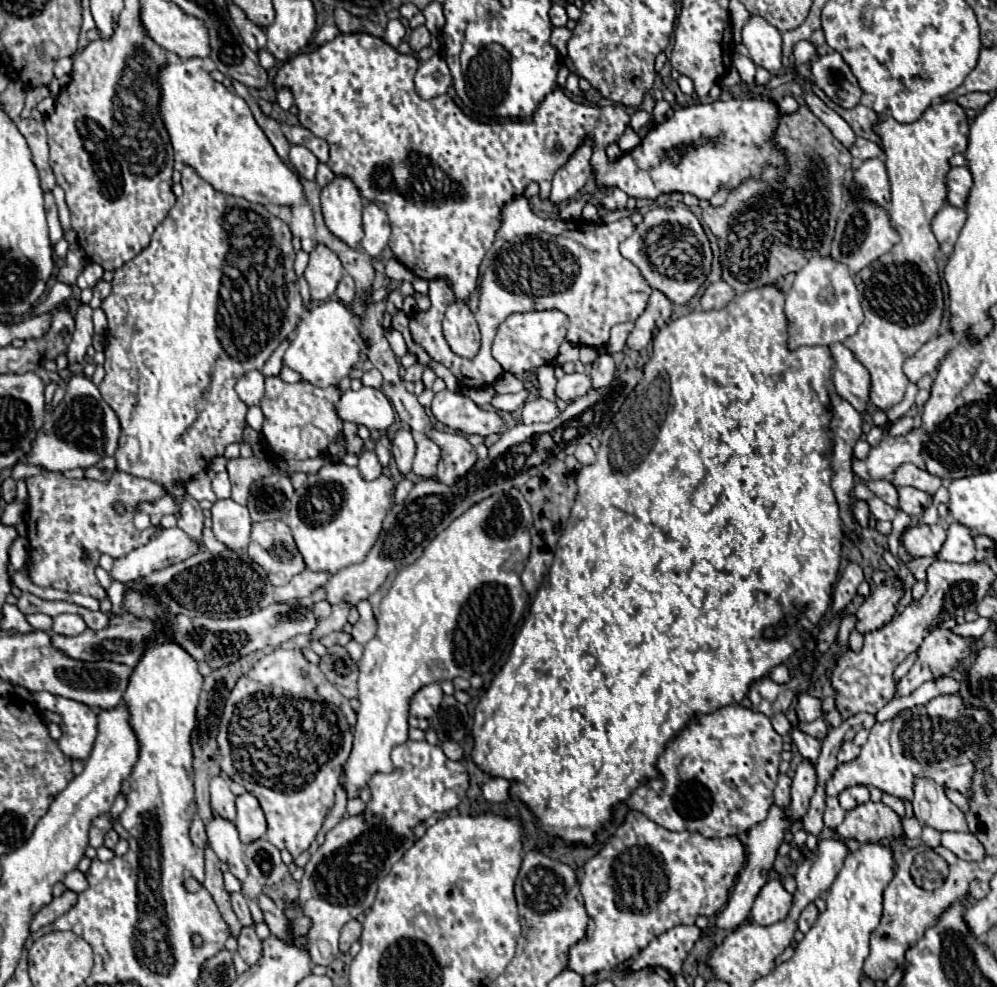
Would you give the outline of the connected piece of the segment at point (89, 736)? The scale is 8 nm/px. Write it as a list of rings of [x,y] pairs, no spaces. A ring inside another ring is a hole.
[[[36,692],[34,702],[50,712],[56,712],[62,716],[64,724],[61,725],[62,738],[58,740],[60,750],[70,760],[86,760],[90,756],[90,750],[94,746],[96,738],[96,714],[90,706],[54,696],[50,692]]]

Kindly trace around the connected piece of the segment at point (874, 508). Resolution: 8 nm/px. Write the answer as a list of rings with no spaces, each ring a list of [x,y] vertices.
[[[880,498],[868,500],[868,506],[870,506],[870,512],[872,512],[878,520],[894,520],[894,516],[896,516],[896,508],[888,506],[888,504],[882,502]]]

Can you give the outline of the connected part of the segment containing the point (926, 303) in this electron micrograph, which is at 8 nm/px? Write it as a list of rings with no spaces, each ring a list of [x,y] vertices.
[[[940,102],[930,106],[916,122],[900,124],[894,118],[886,118],[880,120],[874,130],[882,138],[886,152],[886,168],[892,186],[888,214],[900,232],[900,242],[854,276],[864,322],[858,332],[848,336],[842,344],[872,376],[870,402],[880,410],[888,410],[904,398],[908,386],[908,378],[902,372],[904,360],[912,358],[932,334],[938,334],[942,324],[944,292],[936,264],[938,240],[930,224],[946,202],[950,158],[966,150],[968,118],[956,102]]]

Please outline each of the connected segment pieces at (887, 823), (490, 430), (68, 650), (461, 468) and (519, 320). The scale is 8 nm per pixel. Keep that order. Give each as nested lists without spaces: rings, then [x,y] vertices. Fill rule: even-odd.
[[[868,802],[868,806],[856,806],[846,814],[846,820],[836,828],[842,838],[856,838],[860,842],[882,842],[904,836],[902,818],[886,804]]]
[[[442,390],[434,394],[432,414],[444,426],[462,432],[462,434],[480,434],[490,436],[504,428],[504,422],[498,414],[482,410],[470,398]]]
[[[126,620],[124,624],[118,626],[108,626],[106,630],[90,630],[86,628],[82,634],[74,636],[74,638],[66,638],[60,634],[50,634],[52,644],[62,650],[64,654],[68,654],[74,660],[84,660],[84,662],[98,662],[98,660],[110,660],[110,662],[120,662],[126,666],[136,666],[138,658],[142,656],[142,650],[146,648],[146,638],[158,634],[160,628],[154,626],[152,622],[142,622],[142,620]]]
[[[432,428],[428,432],[428,438],[436,442],[442,450],[442,460],[438,466],[436,480],[446,486],[454,486],[478,462],[476,448],[462,434],[450,434]]]
[[[560,310],[512,314],[500,324],[496,332],[492,344],[492,356],[506,372],[524,378],[526,374],[534,372],[538,366],[554,362],[558,348],[566,338],[566,330],[568,330],[568,316]]]

